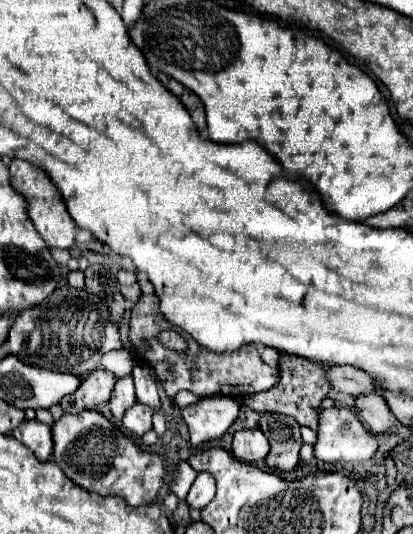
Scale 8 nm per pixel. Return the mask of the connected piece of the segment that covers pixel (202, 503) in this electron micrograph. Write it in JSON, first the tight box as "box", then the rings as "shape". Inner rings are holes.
{"box":[185,472,215,508],"shape":[[[199,472],[185,500],[191,508],[205,508],[213,500],[213,496],[215,496],[215,478],[209,472]]]}

